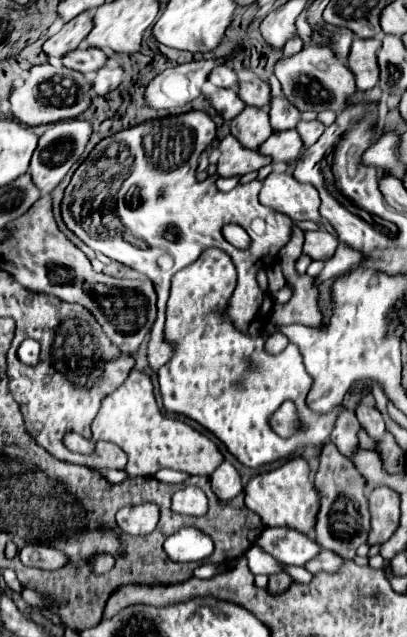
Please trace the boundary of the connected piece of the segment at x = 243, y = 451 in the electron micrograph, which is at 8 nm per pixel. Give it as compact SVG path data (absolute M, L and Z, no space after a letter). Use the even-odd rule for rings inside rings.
M216 248L206 250L196 262L174 274L166 308L166 336L176 338L176 352L172 360L158 370L158 382L168 412L196 420L222 440L228 452L244 466L260 468L288 458L300 448L322 446L344 406L340 404L328 414L310 410L306 396L312 388L312 378L304 368L298 346L288 344L284 352L272 356L264 350L266 332L264 336L244 334L222 316L234 288L236 270L230 258ZM284 400L296 404L304 426L304 430L292 438L280 438L270 426L270 416Z

